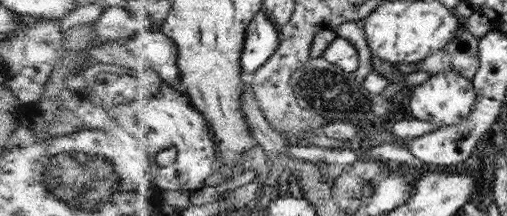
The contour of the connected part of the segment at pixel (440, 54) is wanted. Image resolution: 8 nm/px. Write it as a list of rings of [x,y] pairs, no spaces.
[[[463,28],[443,49],[431,53],[417,64],[419,70],[432,74],[457,68],[466,79],[472,79],[480,66],[478,39]]]

